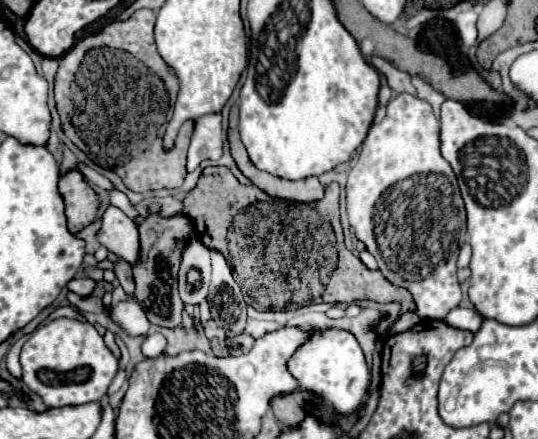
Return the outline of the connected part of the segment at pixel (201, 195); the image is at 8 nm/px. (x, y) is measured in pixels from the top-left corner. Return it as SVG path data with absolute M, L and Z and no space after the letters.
M206 166L198 178L198 184L188 192L184 198L184 214L194 222L198 240L218 252L226 252L226 232L230 228L232 218L250 204L248 198L248 186L240 184L232 172L224 166Z

